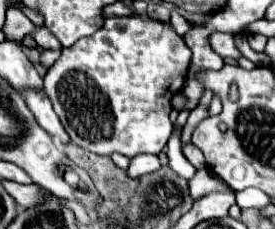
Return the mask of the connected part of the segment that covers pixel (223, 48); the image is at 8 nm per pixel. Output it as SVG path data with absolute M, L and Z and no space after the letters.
M216 32L214 36L210 36L210 44L212 44L214 52L218 52L222 58L234 58L234 60L238 60L242 56L240 50L234 44L234 36L232 34Z

